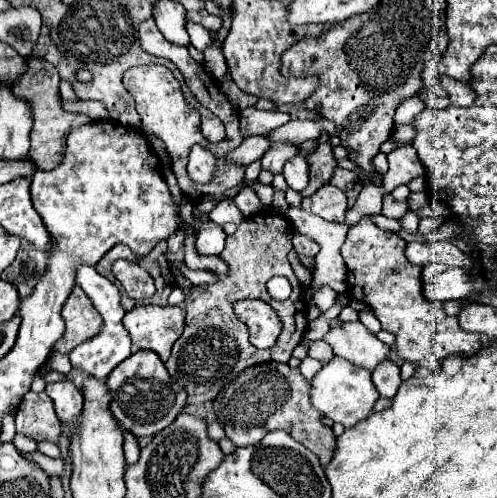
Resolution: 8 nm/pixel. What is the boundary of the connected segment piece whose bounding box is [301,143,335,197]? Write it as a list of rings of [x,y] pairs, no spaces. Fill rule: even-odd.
[[[329,143],[317,145],[313,155],[307,155],[307,165],[309,165],[309,185],[301,191],[301,197],[313,195],[321,185],[329,183],[329,177],[335,169],[335,157],[331,151]]]

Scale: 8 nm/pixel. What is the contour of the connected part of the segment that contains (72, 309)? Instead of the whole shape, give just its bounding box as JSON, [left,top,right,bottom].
[53,285,101,353]

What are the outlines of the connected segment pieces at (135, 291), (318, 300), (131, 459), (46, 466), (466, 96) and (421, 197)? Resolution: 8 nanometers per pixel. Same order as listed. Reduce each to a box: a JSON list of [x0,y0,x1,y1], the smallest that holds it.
[[113,259,155,301],[313,286,337,313],[123,431,139,465],[19,451,63,477],[439,75,475,107],[407,191,430,210]]

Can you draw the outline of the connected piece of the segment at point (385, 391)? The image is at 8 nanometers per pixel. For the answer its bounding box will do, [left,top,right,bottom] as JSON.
[373,359,401,399]

